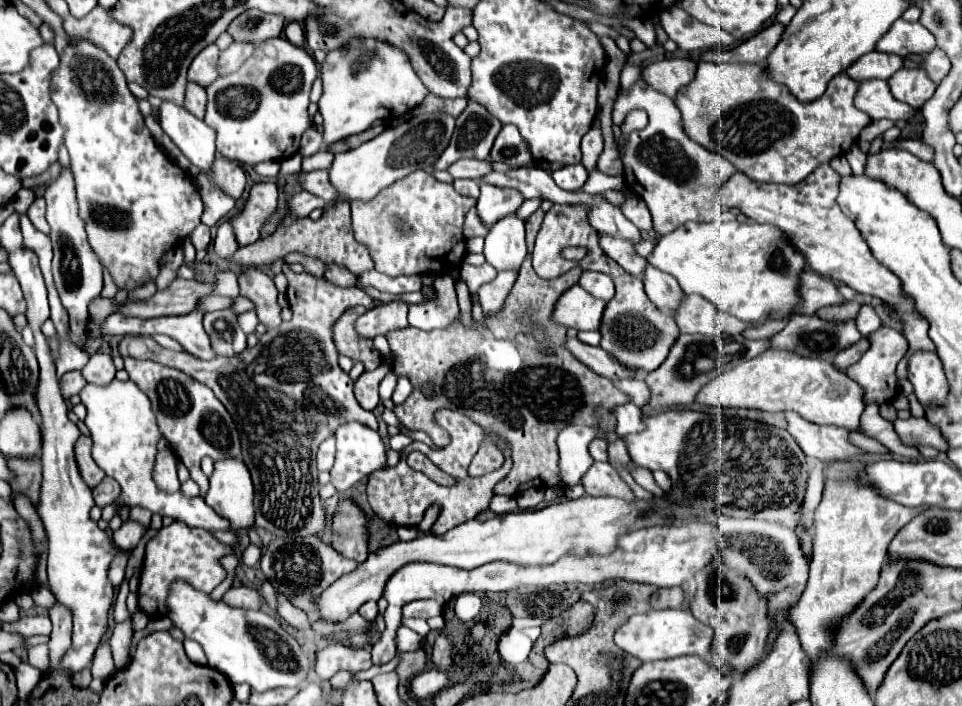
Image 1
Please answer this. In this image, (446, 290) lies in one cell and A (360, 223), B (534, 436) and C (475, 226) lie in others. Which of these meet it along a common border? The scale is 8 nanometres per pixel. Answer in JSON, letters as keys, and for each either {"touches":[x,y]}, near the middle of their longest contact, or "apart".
{"A":{"touches":[443,274]},"B":{"touches":[432,329]},"C":"apart"}

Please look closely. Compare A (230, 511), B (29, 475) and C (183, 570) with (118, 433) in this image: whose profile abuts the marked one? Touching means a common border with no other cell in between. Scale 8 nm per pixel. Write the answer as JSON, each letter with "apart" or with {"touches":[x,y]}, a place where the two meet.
{"A":{"touches":[218,513]},"B":"apart","C":{"touches":[192,526]}}

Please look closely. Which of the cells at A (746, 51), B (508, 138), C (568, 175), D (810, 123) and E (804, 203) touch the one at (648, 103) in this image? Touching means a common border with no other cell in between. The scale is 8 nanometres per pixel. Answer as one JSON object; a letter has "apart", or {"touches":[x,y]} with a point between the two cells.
{"A":"apart","B":"apart","C":"apart","D":{"touches":[699,143]},"E":{"touches":[721,186]}}

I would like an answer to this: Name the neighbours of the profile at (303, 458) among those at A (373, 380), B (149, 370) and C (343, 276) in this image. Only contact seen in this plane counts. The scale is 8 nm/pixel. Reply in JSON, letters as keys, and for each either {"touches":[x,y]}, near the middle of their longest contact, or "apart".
{"A":{"touches":[357,399]},"B":{"touches":[201,383]},"C":{"touches":[337,285]}}

